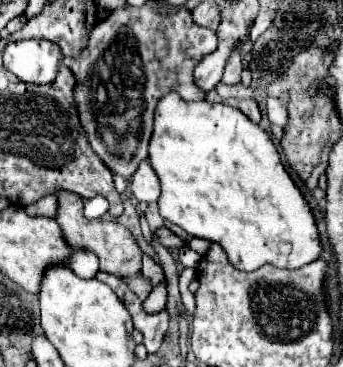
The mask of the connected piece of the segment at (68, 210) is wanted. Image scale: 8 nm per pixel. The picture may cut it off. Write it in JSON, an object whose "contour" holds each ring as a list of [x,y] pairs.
{"contour":[[[60,192],[58,194],[58,214],[56,214],[56,222],[60,224],[66,242],[74,248],[74,250],[88,250],[94,252],[100,258],[100,270],[108,272],[108,274],[116,274],[120,278],[126,280],[126,284],[130,284],[130,288],[140,296],[146,298],[152,290],[150,280],[146,280],[142,276],[142,250],[136,242],[136,238],[130,234],[128,228],[124,228],[118,222],[112,220],[86,220],[82,214],[84,208],[84,200],[72,192]]]}

